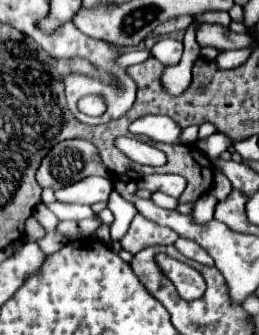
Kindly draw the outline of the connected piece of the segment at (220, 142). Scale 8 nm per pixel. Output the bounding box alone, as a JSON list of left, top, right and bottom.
[195,133,231,159]

